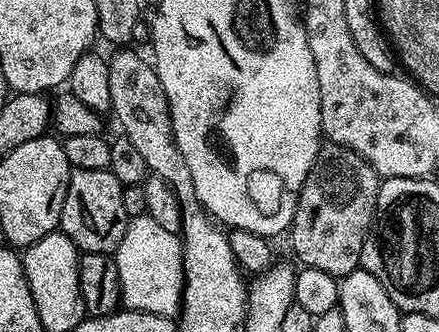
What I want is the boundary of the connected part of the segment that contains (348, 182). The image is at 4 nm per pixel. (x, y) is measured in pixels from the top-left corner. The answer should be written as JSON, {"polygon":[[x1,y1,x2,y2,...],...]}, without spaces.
{"polygon":[[322,144,301,188,291,226,293,253,304,268,327,271,327,275,338,279,359,268,363,243,377,215,377,193,381,189,381,182,382,178,355,151,345,145]]}

